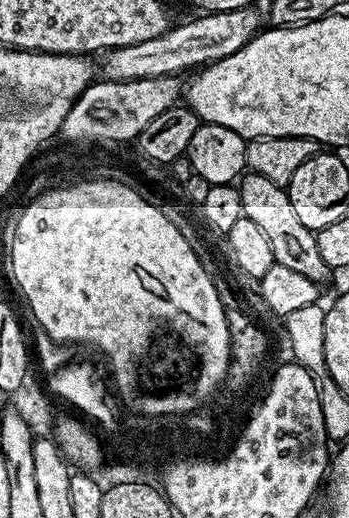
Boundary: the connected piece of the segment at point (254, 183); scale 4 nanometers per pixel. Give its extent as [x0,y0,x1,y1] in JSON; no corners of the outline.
[238,173,333,285]

